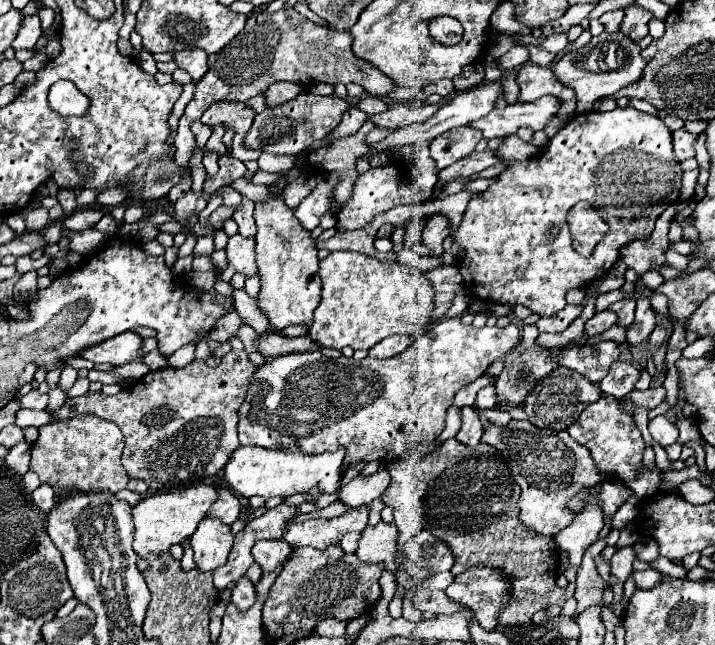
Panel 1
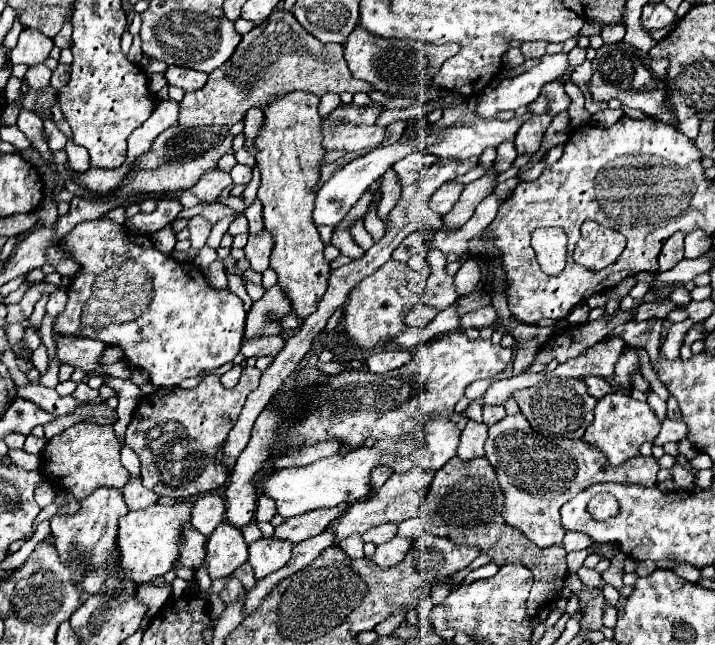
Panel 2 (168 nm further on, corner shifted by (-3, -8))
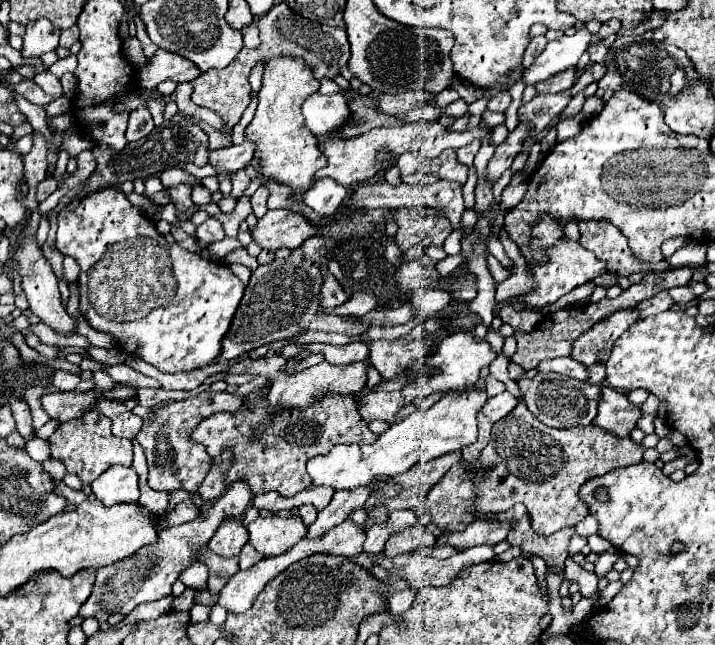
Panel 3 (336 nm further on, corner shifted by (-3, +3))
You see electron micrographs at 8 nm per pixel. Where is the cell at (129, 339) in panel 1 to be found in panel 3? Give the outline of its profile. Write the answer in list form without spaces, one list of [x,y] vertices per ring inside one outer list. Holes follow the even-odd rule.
[[[25,239],[23,245],[21,245],[21,251],[19,251],[19,257],[17,257],[17,263],[19,263],[19,273],[23,277],[23,291],[27,295],[27,301],[29,301],[29,309],[45,323],[49,325],[57,335],[73,335],[77,333],[77,321],[65,311],[63,303],[61,303],[61,293],[57,289],[57,277],[55,273],[51,271],[51,265],[45,261],[41,249],[37,247],[35,239]]]

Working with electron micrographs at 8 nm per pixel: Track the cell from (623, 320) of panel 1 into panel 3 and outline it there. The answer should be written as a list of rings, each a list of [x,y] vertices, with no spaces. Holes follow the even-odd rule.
[[[673,287],[673,289],[669,289],[669,293],[671,293],[671,299],[677,303],[677,305],[687,305],[687,303],[691,303],[693,299],[695,299],[695,295],[691,293],[691,289],[689,287]]]

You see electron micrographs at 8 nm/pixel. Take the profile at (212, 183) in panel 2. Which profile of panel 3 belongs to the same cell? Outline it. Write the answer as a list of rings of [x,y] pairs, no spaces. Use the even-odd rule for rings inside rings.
[[[245,139],[241,145],[209,151],[209,165],[223,167],[233,173],[233,171],[243,169],[243,165],[247,165],[253,159],[253,151],[255,151],[255,145],[249,139]]]

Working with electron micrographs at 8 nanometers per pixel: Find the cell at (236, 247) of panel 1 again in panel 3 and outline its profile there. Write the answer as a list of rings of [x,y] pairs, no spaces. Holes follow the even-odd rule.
[[[289,209],[267,211],[251,231],[253,241],[267,251],[277,251],[281,247],[295,249],[315,233],[319,233],[317,225],[313,227],[311,221]]]

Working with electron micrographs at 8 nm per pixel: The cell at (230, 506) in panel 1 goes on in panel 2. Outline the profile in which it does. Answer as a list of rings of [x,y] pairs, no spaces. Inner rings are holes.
[[[203,494],[195,500],[193,512],[191,512],[191,524],[203,534],[211,536],[211,532],[217,528],[217,524],[223,522],[225,514],[225,502],[217,494]]]

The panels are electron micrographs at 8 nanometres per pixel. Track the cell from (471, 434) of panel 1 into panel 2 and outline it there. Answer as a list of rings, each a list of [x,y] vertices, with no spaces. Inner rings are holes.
[[[469,420],[469,424],[465,426],[465,430],[461,432],[461,438],[459,438],[457,458],[467,462],[467,460],[483,456],[485,454],[485,450],[483,450],[485,440],[487,440],[487,426],[483,422]]]

